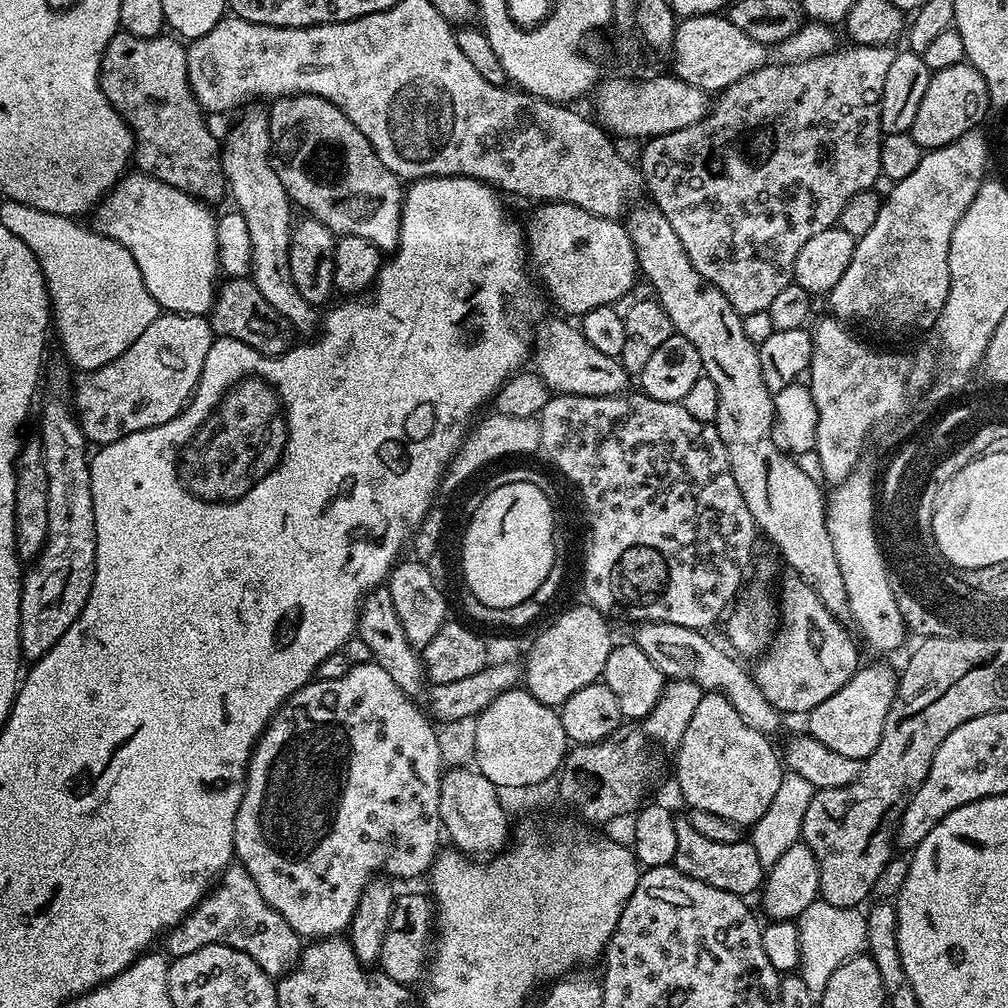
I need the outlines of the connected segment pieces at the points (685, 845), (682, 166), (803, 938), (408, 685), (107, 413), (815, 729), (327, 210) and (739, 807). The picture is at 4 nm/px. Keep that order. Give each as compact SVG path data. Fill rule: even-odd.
M687 815L676 816L674 830L678 830L678 850L674 867L690 878L698 878L718 890L726 890L735 896L751 897L751 892L761 887L766 875L766 868L759 861L758 854L750 842L727 844L726 842L710 842L703 834L698 834L688 820Z
M852 44L835 51L824 53L809 60L792 63L768 62L763 68L746 74L740 81L734 82L715 97L708 112L692 126L682 130L674 130L665 136L654 136L647 141L644 153L638 159L638 168L643 173L646 192L652 196L651 203L657 204L666 214L666 222L674 226L674 234L678 234L678 242L682 242L682 250L690 258L694 270L706 278L722 294L726 294L726 302L734 306L734 310L745 317L755 311L768 311L770 302L794 282L794 258L798 258L798 250L814 238L814 234L822 234L822 230L833 227L842 214L842 206L854 198L854 194L869 191L881 176L880 170L880 103L882 102L882 86L886 86L886 73L897 54L895 47L886 44Z
M818 898L802 910L795 926L800 947L798 975L806 982L810 994L817 998L826 990L826 982L830 982L834 970L838 970L842 962L861 955L868 947L867 915L860 908L830 906L830 902Z
M387 586L372 589L360 603L358 635L362 642L366 642L366 646L370 646L370 654L375 664L382 666L382 670L386 670L386 674L390 674L390 678L398 682L398 686L406 695L416 698L419 697L420 691L420 695L425 691L424 661L406 638L402 622L398 622L398 610L394 610L394 598L390 598Z
M164 312L112 364L81 375L70 403L85 441L103 446L126 438L126 434L170 422L196 391L213 339L212 321L207 315Z
M866 664L857 667L850 682L846 682L838 694L830 694L826 702L818 702L818 706L814 706L814 710L806 716L807 735L818 738L822 746L830 746L830 750L837 754L846 754L846 758L861 762L867 760L882 738L886 714L890 714L898 683L897 669L888 664Z
M301 92L298 99L276 98L268 108L268 129L272 135L275 159L284 160L284 164L275 165L276 173L297 209L305 208L311 219L320 220L334 234L366 238L381 250L395 249L400 243L400 211L404 205L402 181L380 161L366 134L362 134L362 130L358 130L358 126L354 126L338 106L328 100L314 98L308 92ZM288 116L301 116L308 120L304 124L304 133L296 140L296 148L288 148Z
M705 692L702 702L698 702L694 715L690 718L690 726L686 726L686 734L682 734L680 747L675 749L676 780L680 783L680 792L688 806L698 810L710 810L710 814L718 814L718 818L726 818L741 826L753 826L762 818L778 794L778 786L785 776L781 757L776 756L767 735L754 726L748 726L742 720L738 710L730 706L730 702L718 692Z

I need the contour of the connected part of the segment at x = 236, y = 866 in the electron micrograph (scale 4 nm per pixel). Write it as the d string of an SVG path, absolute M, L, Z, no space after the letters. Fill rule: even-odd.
M233 862L220 873L218 882L213 883L208 895L201 898L199 904L163 937L167 955L175 958L194 954L194 950L202 950L202 946L221 944L234 950L242 950L242 954L250 954L262 970L273 978L279 978L292 971L300 963L302 938L292 929L290 922L278 914L258 894L258 886L254 886L254 878L239 862Z

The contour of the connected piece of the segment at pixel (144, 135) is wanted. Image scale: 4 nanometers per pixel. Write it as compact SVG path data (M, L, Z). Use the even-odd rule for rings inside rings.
M120 30L106 46L100 63L100 89L128 123L134 137L134 164L139 171L158 177L178 190L188 192L197 200L213 202L225 199L226 179L220 166L221 141L204 121L205 109L196 101L188 84L188 49L175 35L161 34L154 38L134 38L134 34Z

